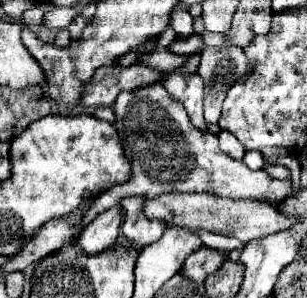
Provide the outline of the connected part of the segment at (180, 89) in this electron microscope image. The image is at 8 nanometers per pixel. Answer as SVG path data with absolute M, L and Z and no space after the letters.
M171 71L163 79L163 87L181 101L189 113L189 119L195 127L207 129L203 119L203 79L199 73L183 73L183 71Z

